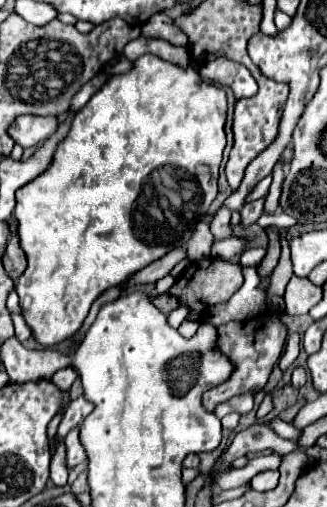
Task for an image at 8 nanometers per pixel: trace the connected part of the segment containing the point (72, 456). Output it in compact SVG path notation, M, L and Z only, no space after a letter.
M75 427L73 431L69 431L69 435L65 437L65 461L67 461L67 467L75 467L77 463L85 461L87 455L85 455L85 449L83 445L79 443L79 427Z

